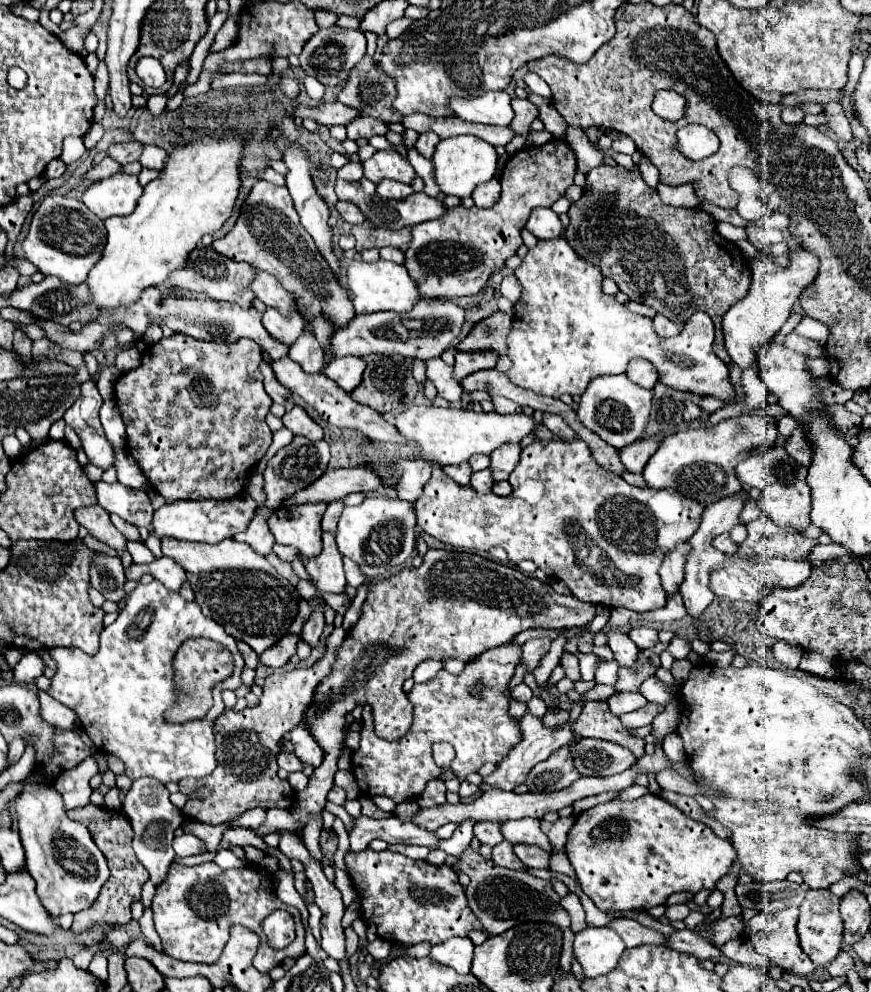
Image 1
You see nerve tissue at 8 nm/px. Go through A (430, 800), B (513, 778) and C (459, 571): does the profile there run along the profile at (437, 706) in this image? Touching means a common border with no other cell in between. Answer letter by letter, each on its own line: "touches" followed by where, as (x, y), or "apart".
A: touches (425, 787)
B: touches (515, 744)
C: touches (406, 731)

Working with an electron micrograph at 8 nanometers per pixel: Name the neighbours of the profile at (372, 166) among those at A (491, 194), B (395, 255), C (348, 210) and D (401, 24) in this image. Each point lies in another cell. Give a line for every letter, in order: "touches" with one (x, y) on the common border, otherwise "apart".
A: apart
B: apart
C: apart
D: apart

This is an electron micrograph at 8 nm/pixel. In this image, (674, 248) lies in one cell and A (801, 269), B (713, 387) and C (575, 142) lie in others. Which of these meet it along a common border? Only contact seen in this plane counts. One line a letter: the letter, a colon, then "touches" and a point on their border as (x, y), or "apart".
A: touches (731, 306)
B: touches (714, 332)
C: touches (594, 167)

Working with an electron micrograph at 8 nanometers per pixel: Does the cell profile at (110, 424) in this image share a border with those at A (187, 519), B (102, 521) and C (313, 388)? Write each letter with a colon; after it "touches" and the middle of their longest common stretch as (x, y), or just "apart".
A: apart
B: apart
C: apart

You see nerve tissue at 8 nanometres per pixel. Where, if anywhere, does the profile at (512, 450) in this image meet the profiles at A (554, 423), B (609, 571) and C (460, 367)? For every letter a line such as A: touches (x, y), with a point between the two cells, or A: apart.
A: apart
B: touches (516, 465)
C: apart

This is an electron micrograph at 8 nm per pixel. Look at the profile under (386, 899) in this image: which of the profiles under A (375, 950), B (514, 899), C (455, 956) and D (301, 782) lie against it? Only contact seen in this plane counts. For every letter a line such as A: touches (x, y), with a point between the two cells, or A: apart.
A: touches (385, 939)
B: touches (471, 908)
C: touches (448, 939)
D: apart

